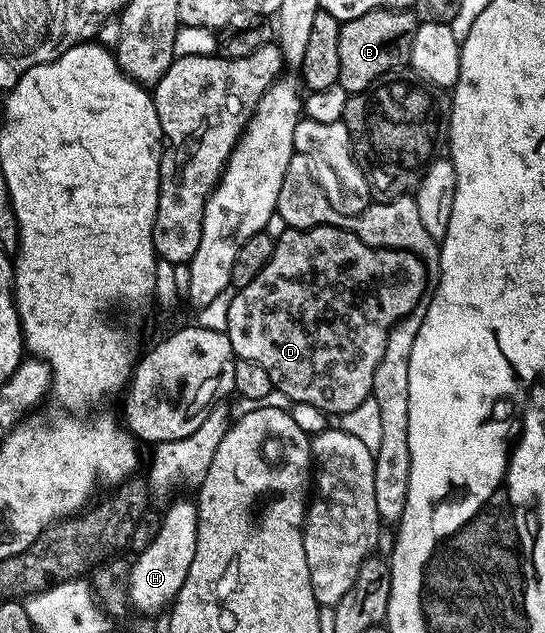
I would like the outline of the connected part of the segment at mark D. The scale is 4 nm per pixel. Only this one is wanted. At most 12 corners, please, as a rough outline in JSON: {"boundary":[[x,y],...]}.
{"boundary":[[286,229],[229,303],[293,403],[371,396],[429,285],[412,253]]}

